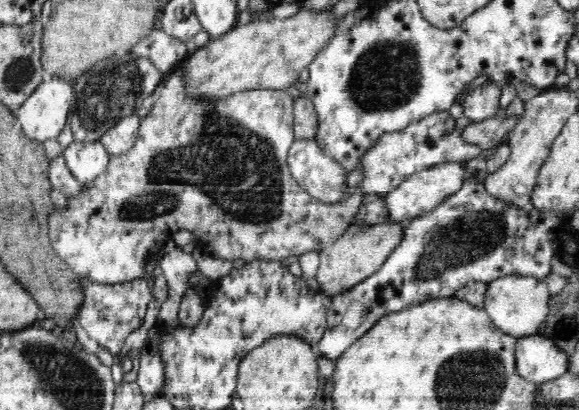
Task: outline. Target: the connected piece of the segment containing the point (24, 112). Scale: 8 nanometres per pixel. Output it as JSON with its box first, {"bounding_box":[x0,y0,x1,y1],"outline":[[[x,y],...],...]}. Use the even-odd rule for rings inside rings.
{"bounding_box":[16,75,74,143],"outline":[[[52,75],[49,82],[42,81],[38,84],[32,94],[16,111],[16,117],[26,135],[29,135],[36,142],[43,143],[46,140],[57,138],[60,132],[62,132],[69,120],[74,100],[73,81],[62,77],[62,75]]]}

